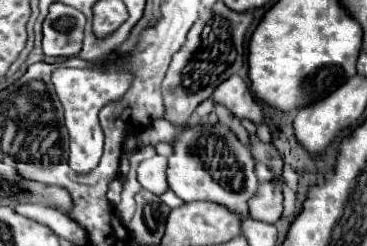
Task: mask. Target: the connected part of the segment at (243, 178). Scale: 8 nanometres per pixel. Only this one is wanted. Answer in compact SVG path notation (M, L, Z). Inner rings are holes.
M200 124L188 128L180 140L176 140L174 154L168 158L168 184L170 190L184 202L206 200L226 206L230 212L240 216L240 220L248 218L248 200L258 188L258 180L254 176L252 158L246 160L238 154L246 154L246 148L238 142L226 126L220 124Z

